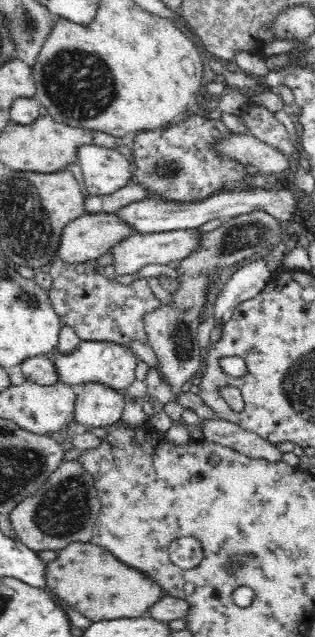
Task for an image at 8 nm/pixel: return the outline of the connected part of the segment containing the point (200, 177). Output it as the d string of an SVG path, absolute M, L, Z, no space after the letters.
M188 114L163 129L142 131L133 140L135 162L131 182L139 182L160 199L174 202L198 202L214 192L248 189L244 181L246 169L230 159L218 157L212 149L212 142L231 133L220 119L206 120L196 114Z

